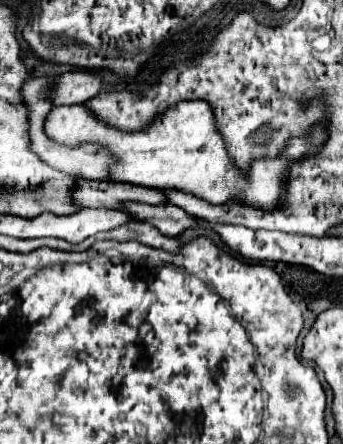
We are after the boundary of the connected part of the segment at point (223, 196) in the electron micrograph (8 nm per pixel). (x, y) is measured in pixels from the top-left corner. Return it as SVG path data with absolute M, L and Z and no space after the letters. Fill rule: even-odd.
M201 100L181 102L175 108L169 108L161 118L153 122L153 126L135 134L123 134L119 130L111 130L109 126L99 126L99 122L91 118L91 112L83 104L55 106L45 118L45 134L63 146L101 146L109 156L115 158L115 162L109 166L109 178L115 182L129 182L147 188L175 186L215 204L223 204L237 196L243 202L265 210L275 208L279 202L287 164L303 158L307 152L319 150L319 146L325 142L325 126L319 124L309 132L307 138L293 138L281 158L257 160L249 172L237 170L225 152L219 132L215 130L213 114L207 102Z

